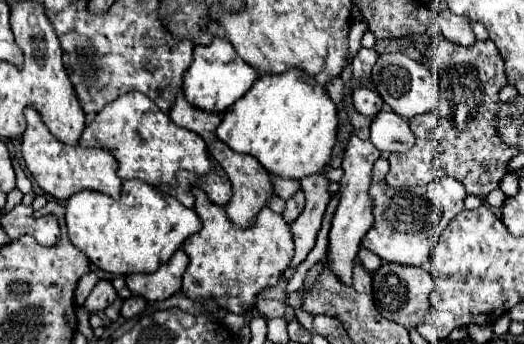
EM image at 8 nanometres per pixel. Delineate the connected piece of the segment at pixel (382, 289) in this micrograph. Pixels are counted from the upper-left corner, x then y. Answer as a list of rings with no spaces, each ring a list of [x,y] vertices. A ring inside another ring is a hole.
[[[381,263],[377,273],[371,275],[373,279],[373,295],[377,311],[403,327],[417,327],[423,323],[423,317],[429,309],[429,293],[433,291],[433,279],[423,267],[405,267],[397,263]]]

